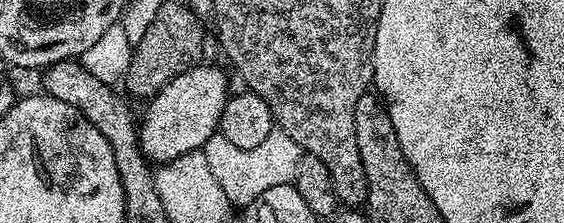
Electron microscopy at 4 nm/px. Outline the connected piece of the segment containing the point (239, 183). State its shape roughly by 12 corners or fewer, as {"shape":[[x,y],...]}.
{"shape":[[217,131],[202,152],[234,207],[293,184],[300,145],[283,131],[234,147]]}

